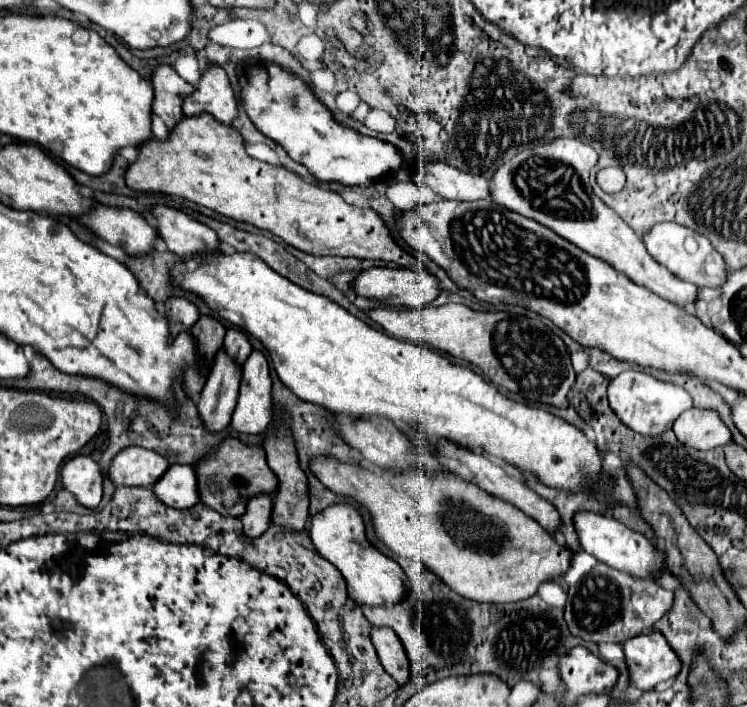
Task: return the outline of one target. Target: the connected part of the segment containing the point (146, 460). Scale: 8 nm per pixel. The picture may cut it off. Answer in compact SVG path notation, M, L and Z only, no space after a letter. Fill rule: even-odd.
M128 447L116 455L110 465L108 477L116 487L152 487L168 469L168 461L154 451L142 447Z

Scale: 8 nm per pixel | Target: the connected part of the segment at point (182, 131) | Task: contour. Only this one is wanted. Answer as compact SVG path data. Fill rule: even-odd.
M202 113L200 117L184 115L184 121L178 121L176 129L172 129L164 141L158 141L152 137L144 145L140 145L140 155L132 165L128 165L124 177L126 177L126 185L130 189L156 191L156 193L184 197L188 201L194 201L202 207L208 207L220 215L230 217L230 219L244 221L258 229L270 231L272 235L280 237L284 243L288 243L304 253L380 259L386 263L396 263L400 267L414 267L418 263L412 255L404 253L394 243L384 221L372 209L362 209L362 207L350 205L336 191L326 191L326 189L320 189L318 185L306 183L292 171L288 171L286 167L270 165L270 163L248 157L244 151L244 141L242 141L240 133L236 133L234 127L216 121L208 113Z

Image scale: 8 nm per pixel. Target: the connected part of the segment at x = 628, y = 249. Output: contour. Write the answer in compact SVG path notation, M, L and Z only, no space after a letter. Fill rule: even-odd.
M554 139L542 147L516 153L492 177L490 197L510 211L530 217L570 243L576 243L586 253L610 263L614 269L628 275L634 283L648 287L652 293L682 307L696 297L696 285L680 281L644 249L642 239L592 191L588 175L596 165L596 151L578 139Z

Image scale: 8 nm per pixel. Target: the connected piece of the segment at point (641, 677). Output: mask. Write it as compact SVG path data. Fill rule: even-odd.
M658 629L630 637L622 643L622 647L632 687L648 691L658 683L676 677L680 671L680 659Z

